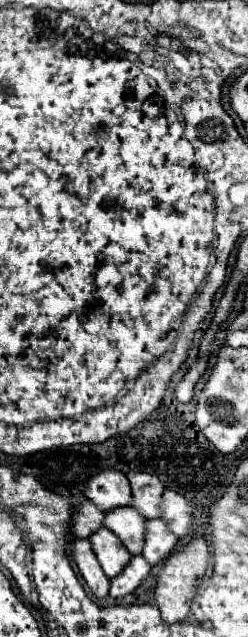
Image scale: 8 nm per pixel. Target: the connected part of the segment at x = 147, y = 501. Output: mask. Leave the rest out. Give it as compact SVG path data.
M128 472L126 476L132 486L132 506L144 518L160 516L160 496L164 492L160 478L148 472Z

